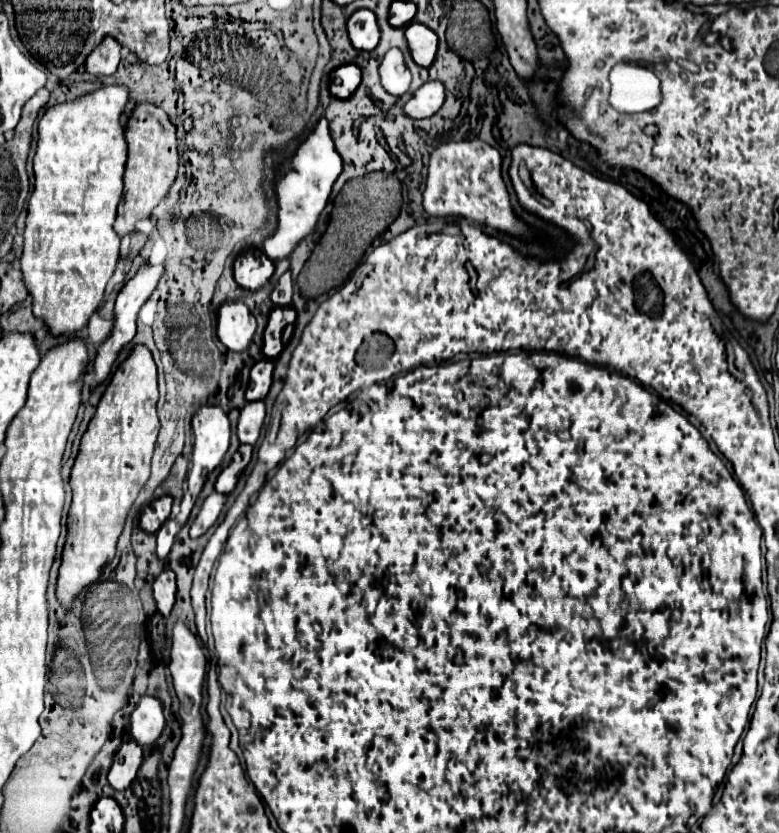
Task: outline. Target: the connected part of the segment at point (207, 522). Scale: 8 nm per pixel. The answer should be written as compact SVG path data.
M211 493L205 499L205 503L203 503L199 515L197 515L197 519L191 525L191 539L201 537L217 521L217 517L221 515L221 511L225 507L225 501L227 501L227 497L219 495L219 493Z

